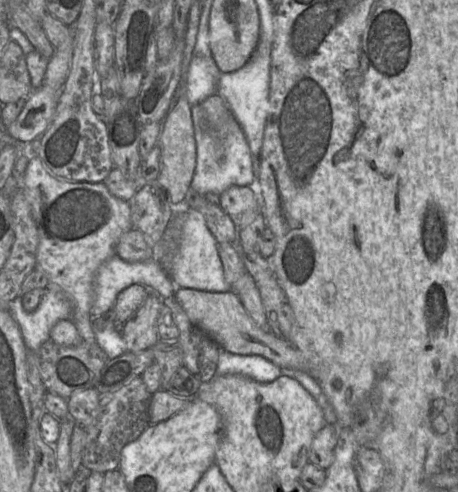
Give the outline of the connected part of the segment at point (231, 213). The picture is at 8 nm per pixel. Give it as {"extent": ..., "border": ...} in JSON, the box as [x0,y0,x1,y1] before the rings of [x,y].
{"extent":[219,186,261,228],"border":[[[231,186],[219,195],[219,206],[239,228],[249,224],[261,210],[261,204],[248,186]]]}

